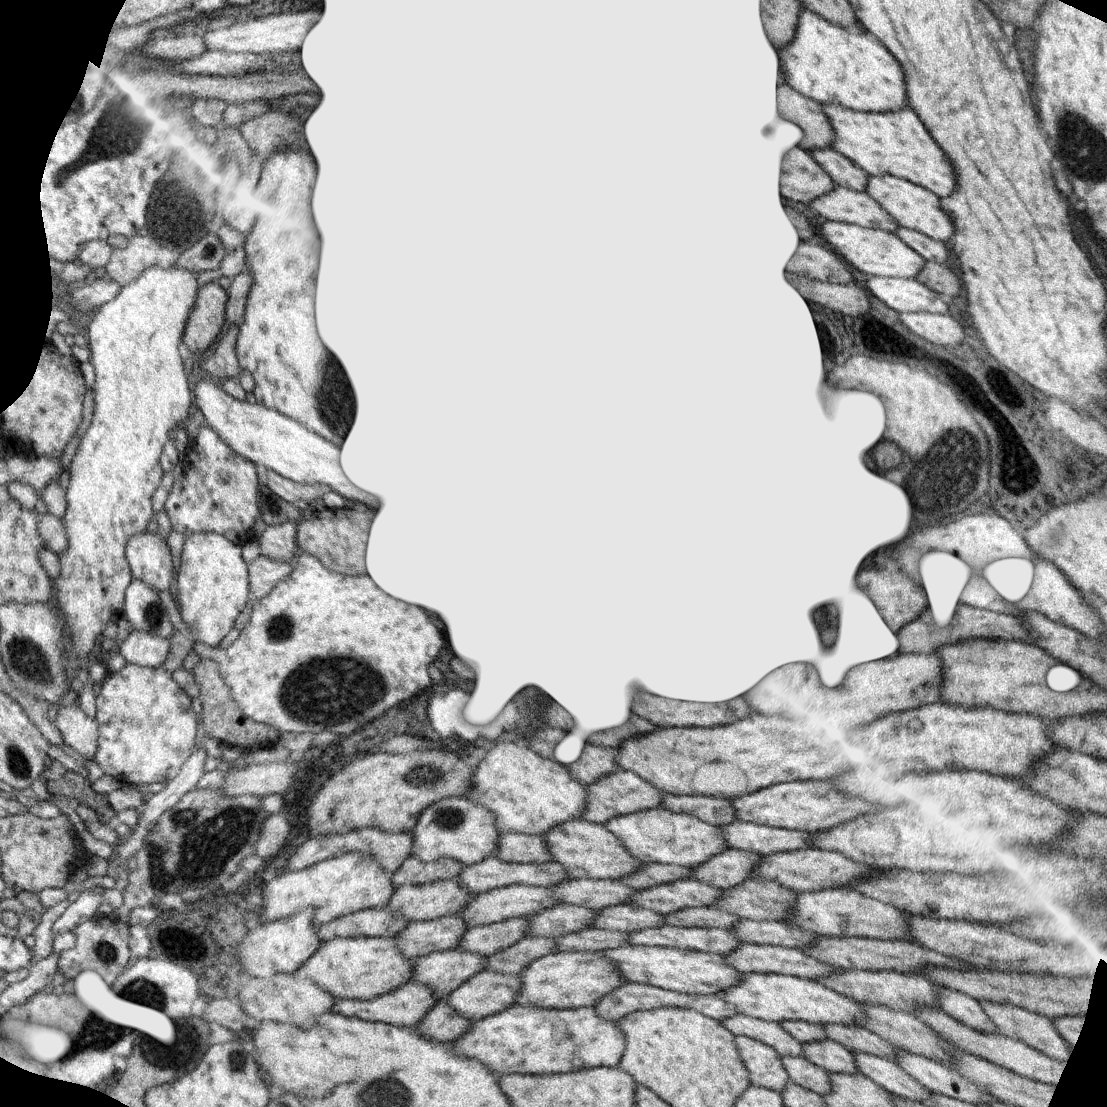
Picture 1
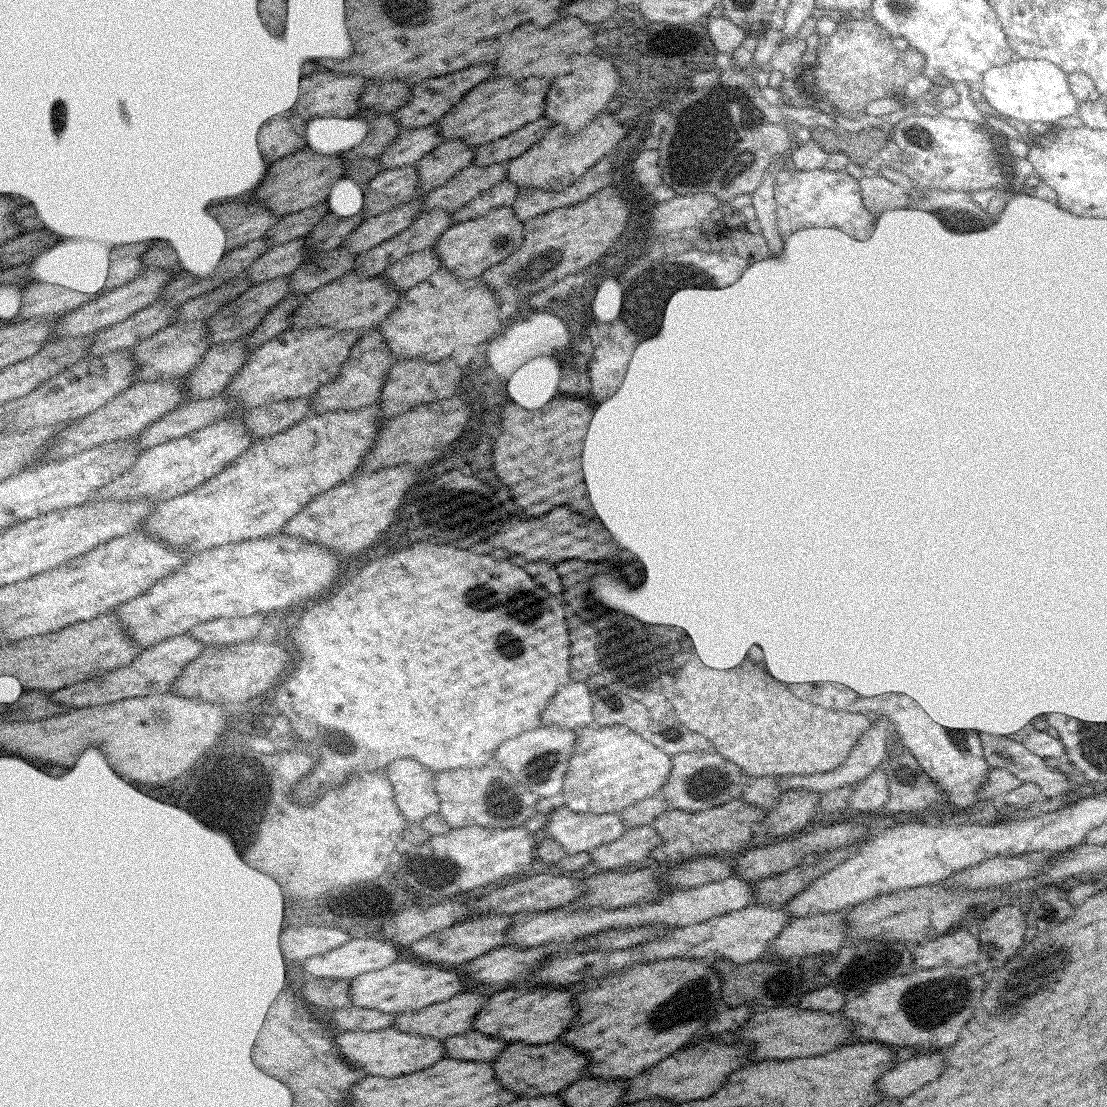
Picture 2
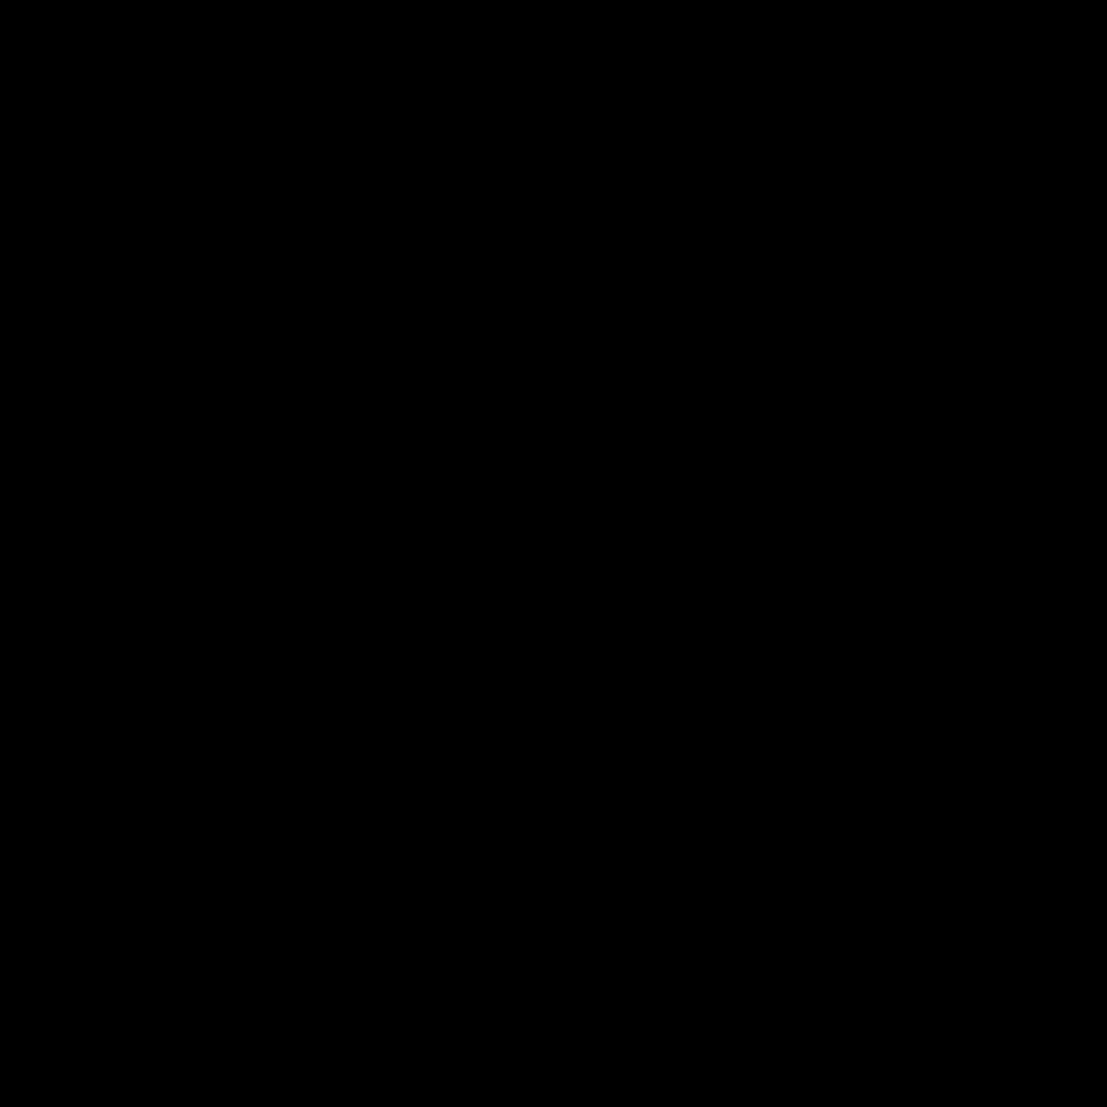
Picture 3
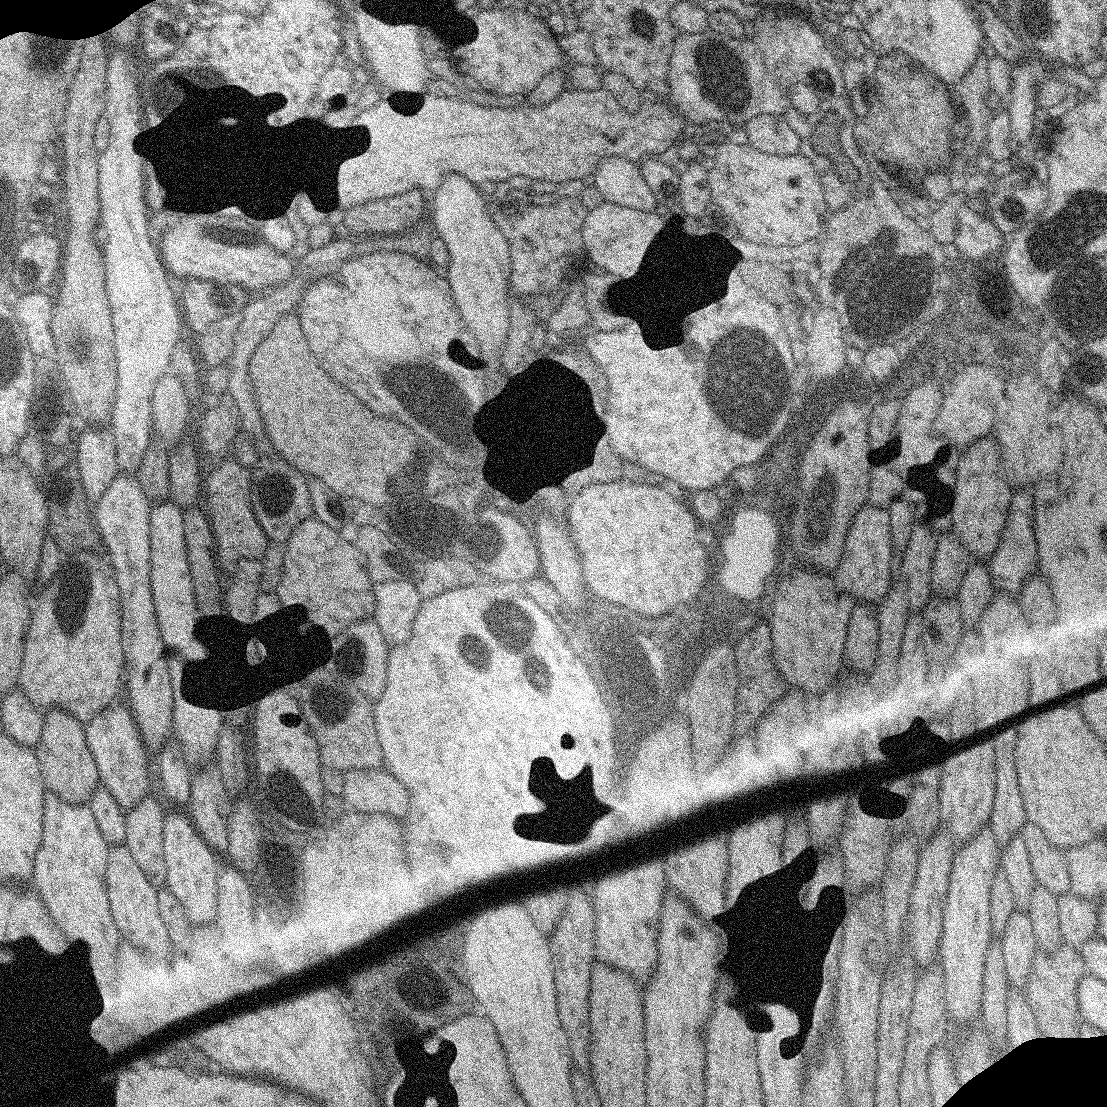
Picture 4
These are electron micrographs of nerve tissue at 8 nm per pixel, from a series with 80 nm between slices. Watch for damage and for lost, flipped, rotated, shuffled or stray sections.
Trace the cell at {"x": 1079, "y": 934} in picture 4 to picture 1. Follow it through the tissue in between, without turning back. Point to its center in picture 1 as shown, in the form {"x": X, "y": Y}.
{"x": 799, "y": 1104}

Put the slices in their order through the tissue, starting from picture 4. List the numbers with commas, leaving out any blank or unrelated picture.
4, 2, 1

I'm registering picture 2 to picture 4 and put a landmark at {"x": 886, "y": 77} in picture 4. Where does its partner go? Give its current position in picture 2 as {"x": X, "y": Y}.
{"x": 900, "y": 74}

